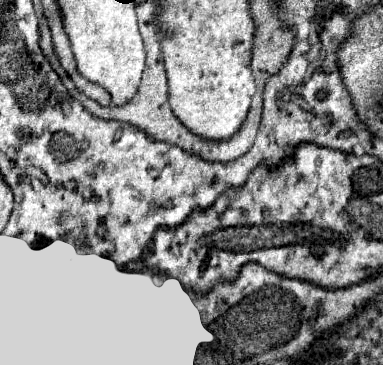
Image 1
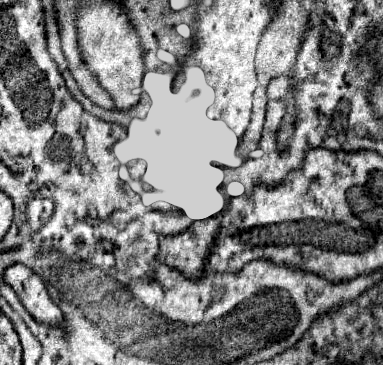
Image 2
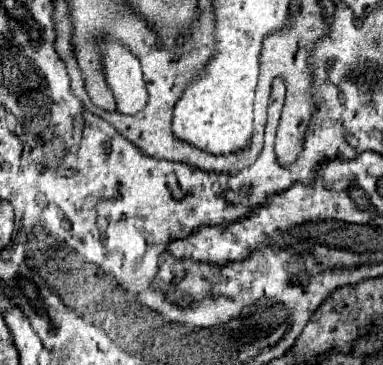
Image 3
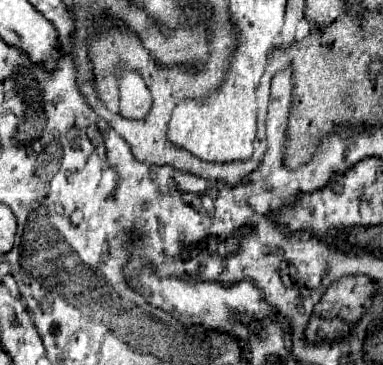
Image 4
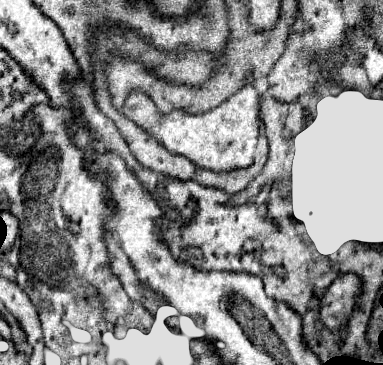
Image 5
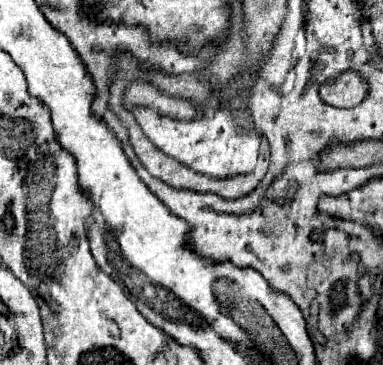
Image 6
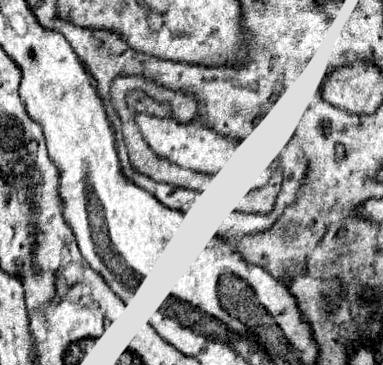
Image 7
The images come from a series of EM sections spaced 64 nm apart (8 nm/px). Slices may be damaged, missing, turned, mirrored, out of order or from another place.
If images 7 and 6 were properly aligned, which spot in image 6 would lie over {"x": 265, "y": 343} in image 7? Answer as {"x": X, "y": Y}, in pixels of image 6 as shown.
{"x": 260, "y": 340}

